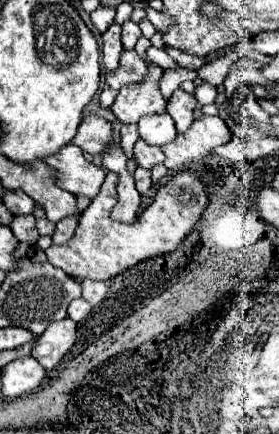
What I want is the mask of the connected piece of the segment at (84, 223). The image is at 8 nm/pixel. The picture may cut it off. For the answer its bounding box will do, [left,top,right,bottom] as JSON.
[47,170,209,281]

